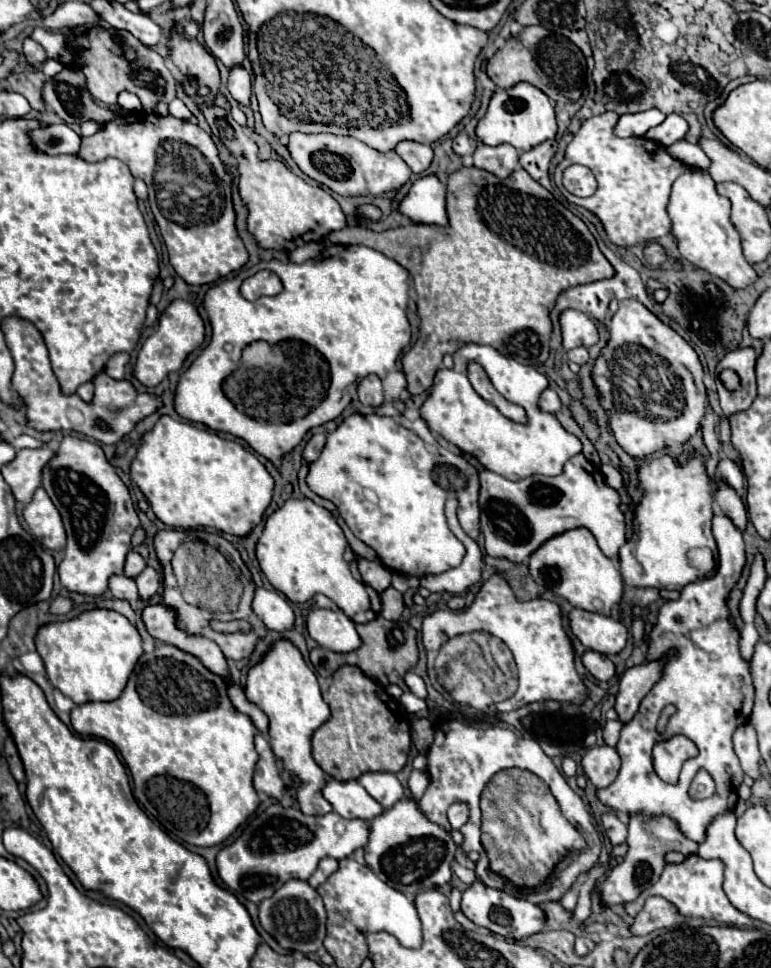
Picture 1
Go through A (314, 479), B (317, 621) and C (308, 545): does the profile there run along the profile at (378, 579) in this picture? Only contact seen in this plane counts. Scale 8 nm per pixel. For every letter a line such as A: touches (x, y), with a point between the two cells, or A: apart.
A: touches (386, 566)
B: apart
C: touches (371, 587)

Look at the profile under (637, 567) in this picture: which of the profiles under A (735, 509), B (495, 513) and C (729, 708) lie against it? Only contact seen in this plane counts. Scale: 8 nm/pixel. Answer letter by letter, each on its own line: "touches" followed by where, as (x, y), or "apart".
A: touches (717, 490)
B: touches (618, 551)
C: touches (713, 534)

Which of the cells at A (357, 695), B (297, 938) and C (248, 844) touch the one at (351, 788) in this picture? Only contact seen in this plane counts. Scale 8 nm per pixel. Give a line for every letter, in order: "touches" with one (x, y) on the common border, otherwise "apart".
A: touches (341, 780)
B: apart
C: touches (349, 819)

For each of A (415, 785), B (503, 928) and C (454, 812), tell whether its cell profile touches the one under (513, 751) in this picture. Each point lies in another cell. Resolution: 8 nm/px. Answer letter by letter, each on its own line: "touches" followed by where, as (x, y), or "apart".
A: touches (426, 787)
B: touches (508, 891)
C: touches (468, 815)

